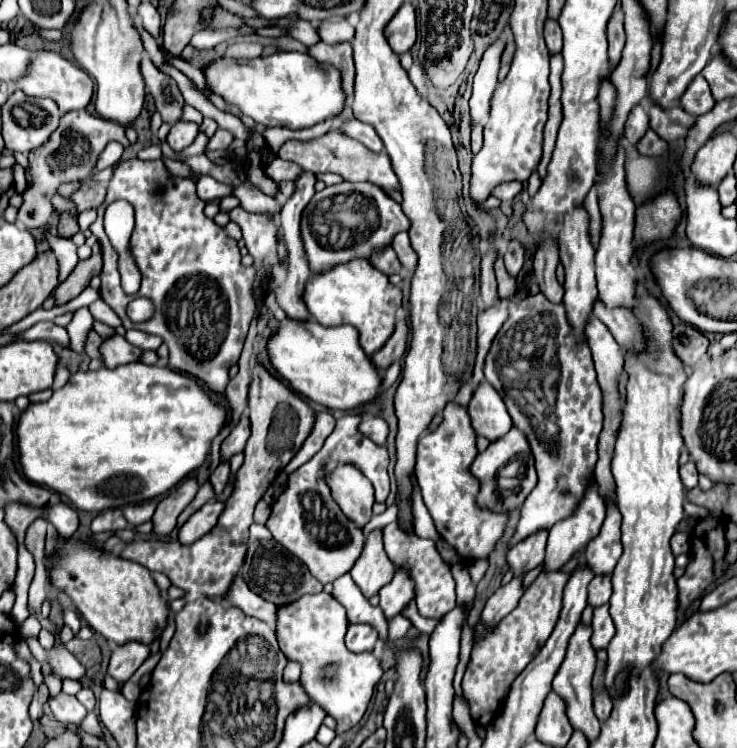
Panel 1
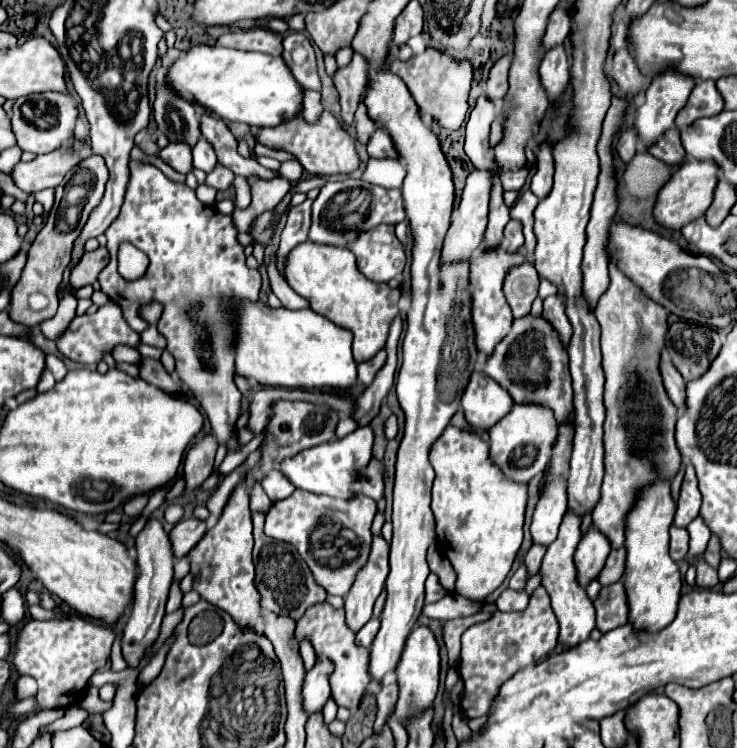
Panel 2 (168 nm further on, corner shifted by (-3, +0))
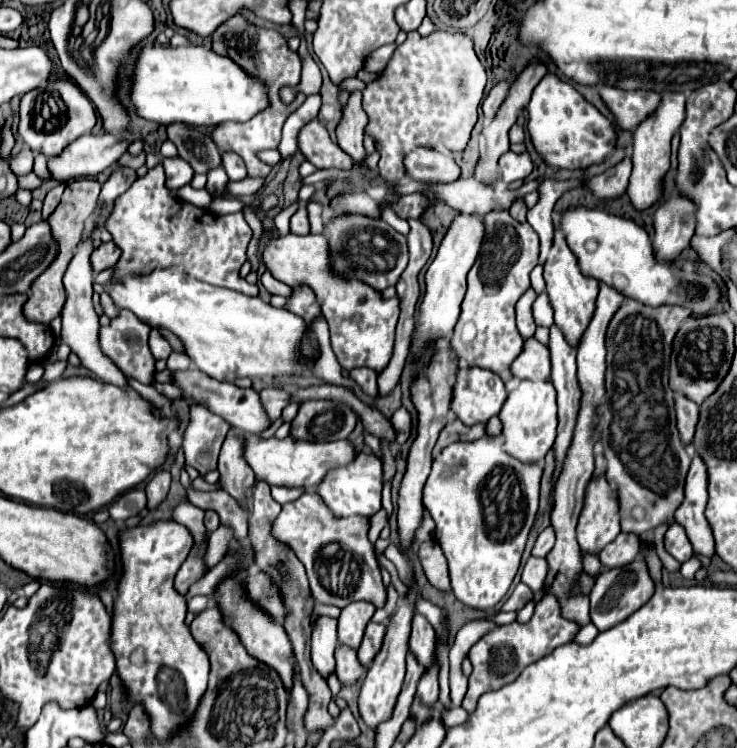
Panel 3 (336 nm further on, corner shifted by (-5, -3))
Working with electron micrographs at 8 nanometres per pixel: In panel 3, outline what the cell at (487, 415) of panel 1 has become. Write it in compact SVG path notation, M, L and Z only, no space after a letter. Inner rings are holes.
M466 367L458 371L454 383L452 411L468 427L488 423L490 417L500 413L506 397L508 391L496 373L480 367Z

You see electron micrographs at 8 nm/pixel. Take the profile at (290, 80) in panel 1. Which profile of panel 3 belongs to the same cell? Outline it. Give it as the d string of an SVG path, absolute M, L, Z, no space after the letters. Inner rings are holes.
M186 45L186 47L144 47L134 75L132 75L132 105L138 117L156 121L162 125L182 121L196 127L216 127L220 123L244 123L268 107L268 89L266 83L250 73L246 73L238 63L230 61L226 55L214 53L206 45Z

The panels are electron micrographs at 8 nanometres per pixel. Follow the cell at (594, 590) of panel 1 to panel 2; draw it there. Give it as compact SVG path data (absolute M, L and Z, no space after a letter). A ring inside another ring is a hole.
M622 546L622 548L612 550L608 554L608 560L606 560L602 572L598 574L598 580L600 580L602 586L608 586L608 584L620 580L624 570L626 570L626 548Z

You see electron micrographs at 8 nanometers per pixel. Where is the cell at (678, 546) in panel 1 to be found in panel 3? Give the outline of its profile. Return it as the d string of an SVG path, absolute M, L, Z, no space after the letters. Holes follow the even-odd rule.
M672 523L670 529L666 531L666 535L664 535L664 547L666 547L666 551L668 551L678 563L688 561L688 559L692 557L692 553L694 553L694 549L692 549L692 545L690 545L684 529L682 529L678 523Z

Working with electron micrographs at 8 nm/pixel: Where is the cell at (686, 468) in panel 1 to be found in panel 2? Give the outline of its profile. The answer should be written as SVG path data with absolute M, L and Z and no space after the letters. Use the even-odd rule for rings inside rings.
M686 464L686 474L680 490L680 500L678 500L678 510L674 516L674 524L680 528L686 528L700 512L700 490L698 490L698 480L694 474L694 466Z

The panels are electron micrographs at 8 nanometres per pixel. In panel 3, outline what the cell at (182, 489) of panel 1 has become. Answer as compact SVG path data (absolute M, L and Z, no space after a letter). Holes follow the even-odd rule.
M190 403L190 425L184 433L184 457L186 465L194 467L200 475L216 469L218 451L230 429L222 417L210 413L204 405Z

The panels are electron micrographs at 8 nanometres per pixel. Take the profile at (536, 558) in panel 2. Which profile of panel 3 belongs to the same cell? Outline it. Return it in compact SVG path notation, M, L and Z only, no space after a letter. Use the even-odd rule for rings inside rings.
M546 527L538 539L536 539L536 545L532 549L532 555L534 557L546 557L546 553L554 547L554 529L552 527Z

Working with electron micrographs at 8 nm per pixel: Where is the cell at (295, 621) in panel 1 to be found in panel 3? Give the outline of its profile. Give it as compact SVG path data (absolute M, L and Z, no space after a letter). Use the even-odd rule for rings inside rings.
M338 643L336 645L336 675L338 675L340 683L344 687L354 685L360 679L360 675L364 675L364 673L366 673L366 667L358 661L356 651L350 649L348 645Z

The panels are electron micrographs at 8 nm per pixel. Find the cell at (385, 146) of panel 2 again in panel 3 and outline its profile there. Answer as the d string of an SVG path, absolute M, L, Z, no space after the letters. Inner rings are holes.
M418 147L410 153L404 153L404 169L410 179L432 181L432 183L450 183L460 175L458 165L448 153Z

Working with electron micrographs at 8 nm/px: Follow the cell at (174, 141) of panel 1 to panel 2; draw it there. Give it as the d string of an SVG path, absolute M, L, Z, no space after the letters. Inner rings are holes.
M174 142L174 144L168 144L166 148L160 150L158 154L168 166L172 166L176 172L180 174L188 174L192 172L192 148L190 146L184 146L182 142Z

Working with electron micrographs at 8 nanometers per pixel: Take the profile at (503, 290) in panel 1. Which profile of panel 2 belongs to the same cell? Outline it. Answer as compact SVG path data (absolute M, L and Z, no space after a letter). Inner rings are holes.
M524 262L522 266L508 272L508 278L504 282L504 294L514 318L524 318L530 314L532 302L538 296L538 284L540 278L532 264Z

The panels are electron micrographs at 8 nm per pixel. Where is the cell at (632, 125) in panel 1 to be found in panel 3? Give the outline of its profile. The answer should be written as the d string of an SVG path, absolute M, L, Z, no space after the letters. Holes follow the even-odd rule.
M624 157L618 165L614 165L612 169L604 171L598 177L592 177L588 181L588 187L592 189L592 193L600 199L608 199L608 197L618 197L626 191L628 187L628 179L632 173L632 161L630 157Z

